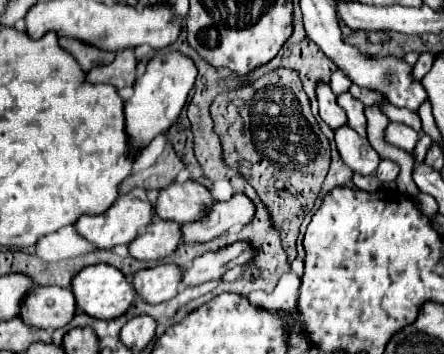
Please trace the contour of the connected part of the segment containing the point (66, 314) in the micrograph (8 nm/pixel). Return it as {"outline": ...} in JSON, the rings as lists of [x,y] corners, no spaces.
{"outline":[[[35,287],[21,305],[21,317],[31,327],[59,329],[75,317],[77,305],[71,289]]]}

